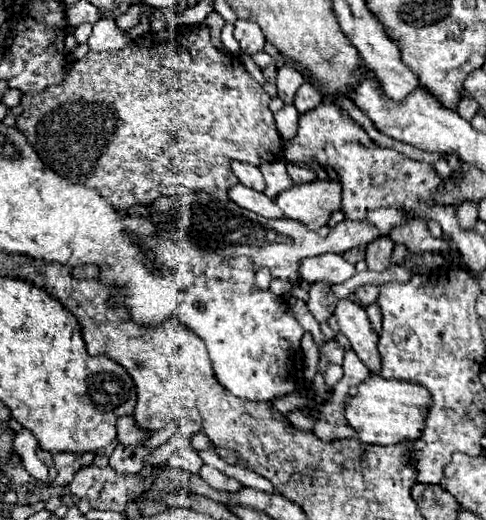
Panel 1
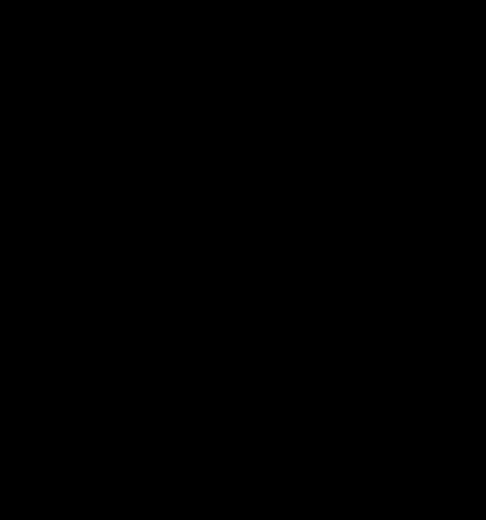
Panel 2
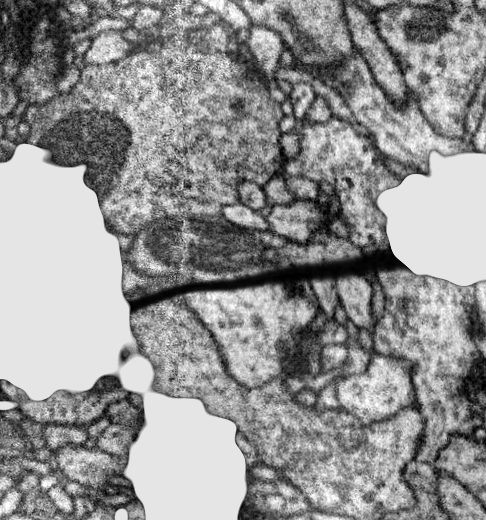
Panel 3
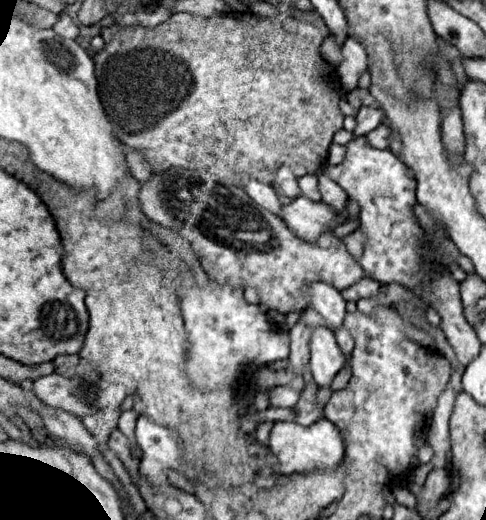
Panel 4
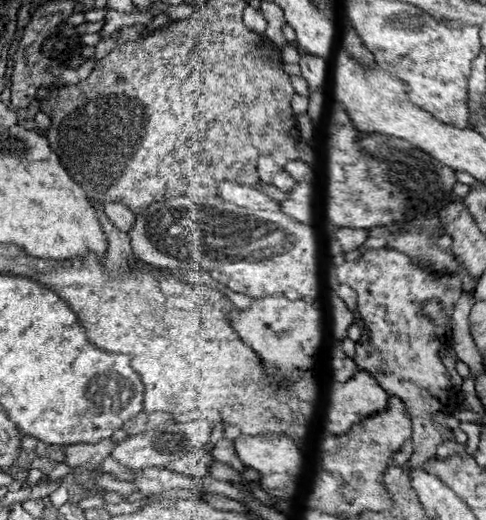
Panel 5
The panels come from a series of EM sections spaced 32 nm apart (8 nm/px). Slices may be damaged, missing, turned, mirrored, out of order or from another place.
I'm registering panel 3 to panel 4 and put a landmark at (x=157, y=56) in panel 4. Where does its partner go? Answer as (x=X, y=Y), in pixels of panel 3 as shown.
(x=84, y=118)

